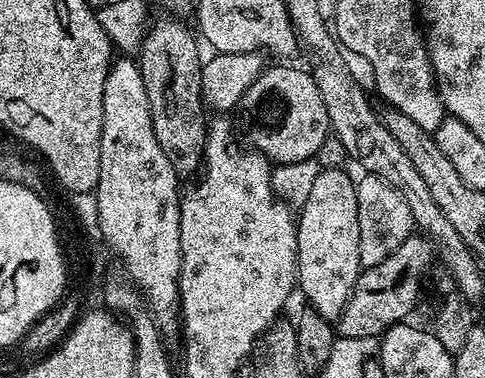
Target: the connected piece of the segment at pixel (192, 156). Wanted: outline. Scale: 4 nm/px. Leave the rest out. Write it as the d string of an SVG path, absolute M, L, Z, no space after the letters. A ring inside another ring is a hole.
M162 16L145 29L141 48L136 53L138 69L144 78L144 91L148 94L148 110L152 114L152 134L156 134L160 150L168 154L168 162L172 162L174 171L182 178L189 172L199 171L208 135L208 116L202 113L204 56L198 53L199 41L195 33L191 29L190 32L180 21Z

